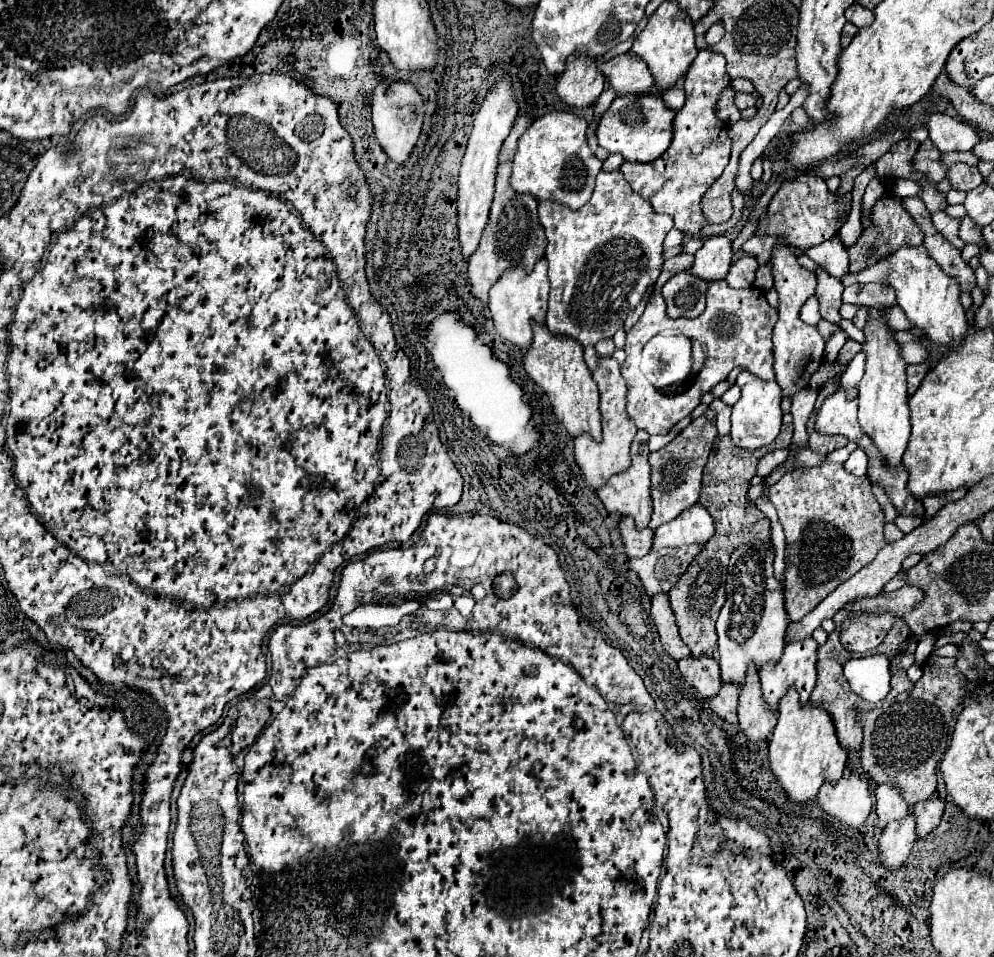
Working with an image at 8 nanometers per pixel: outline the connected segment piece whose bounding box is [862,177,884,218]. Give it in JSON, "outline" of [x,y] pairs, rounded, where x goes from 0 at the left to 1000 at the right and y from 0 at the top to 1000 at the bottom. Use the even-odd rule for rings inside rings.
{"outline":[[[884,185],[878,186],[870,197],[870,202],[867,208],[868,224],[870,228],[876,227],[876,219],[882,209],[889,203],[888,189]]]}

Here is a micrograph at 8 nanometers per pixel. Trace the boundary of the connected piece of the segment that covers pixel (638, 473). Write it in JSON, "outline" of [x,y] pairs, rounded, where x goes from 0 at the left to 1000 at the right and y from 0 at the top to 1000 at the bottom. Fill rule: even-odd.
{"outline":[[[642,449],[642,454],[638,456],[638,462],[634,466],[634,476],[636,476],[636,485],[632,491],[616,497],[600,516],[602,520],[608,525],[612,535],[624,535],[626,539],[636,539],[640,543],[642,552],[650,552],[654,545],[654,537],[656,537],[656,520],[654,520],[654,485],[652,485],[652,451]]]}

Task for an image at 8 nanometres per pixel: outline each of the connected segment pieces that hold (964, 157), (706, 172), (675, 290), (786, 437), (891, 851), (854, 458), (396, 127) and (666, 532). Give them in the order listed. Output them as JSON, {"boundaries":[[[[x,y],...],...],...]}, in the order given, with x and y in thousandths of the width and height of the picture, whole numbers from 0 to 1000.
{"boundaries":[[[[958,159],[958,161],[948,161],[948,169],[954,169],[954,173],[956,173],[956,171],[964,171],[964,169],[984,169],[984,167],[978,163],[978,159],[974,159],[974,161]]],[[[704,52],[698,61],[690,82],[690,109],[678,123],[678,146],[674,155],[656,169],[626,169],[624,178],[632,188],[636,201],[648,203],[648,207],[656,213],[662,224],[672,224],[678,230],[678,238],[692,242],[698,247],[724,247],[738,237],[746,226],[748,207],[742,199],[736,201],[736,226],[734,230],[725,234],[715,234],[710,231],[704,209],[712,201],[712,196],[724,186],[732,167],[734,167],[734,144],[732,144],[732,130],[722,125],[718,119],[718,109],[724,102],[724,96],[734,88],[728,59]]],[[[682,284],[666,301],[666,309],[672,320],[670,328],[674,332],[700,332],[704,326],[708,326],[710,303],[712,295],[706,290],[700,290],[692,284]]],[[[795,443],[795,445],[787,445],[787,449],[785,449],[785,454],[783,454],[783,458],[781,458],[781,462],[779,462],[779,468],[793,468],[795,466],[795,462],[797,462],[797,449],[799,449],[799,445]]],[[[915,848],[909,859],[895,859],[885,876],[885,899],[891,907],[905,907],[922,878],[922,855]]],[[[859,470],[855,474],[855,479],[849,483],[849,489],[859,495],[859,497],[871,497],[871,491],[873,491],[873,476],[869,470]]],[[[392,86],[392,90],[380,90],[376,94],[376,100],[374,100],[376,138],[388,163],[400,173],[404,173],[410,167],[414,155],[419,153],[419,146],[425,136],[425,125],[427,125],[427,109],[421,94],[414,88]]],[[[700,525],[700,529],[694,529],[684,537],[684,541],[678,541],[676,545],[660,552],[658,562],[658,575],[670,573],[670,571],[688,571],[688,568],[708,568],[718,558],[718,543],[712,537],[708,529]]]]}

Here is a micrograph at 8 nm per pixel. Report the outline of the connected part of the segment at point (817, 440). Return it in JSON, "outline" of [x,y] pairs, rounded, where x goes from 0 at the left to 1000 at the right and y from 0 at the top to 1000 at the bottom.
{"outline":[[[815,435],[811,449],[813,449],[813,464],[821,472],[833,474],[833,472],[843,470],[843,468],[847,468],[847,466],[853,464],[853,460],[849,456],[825,456],[825,454],[821,454],[819,451],[819,435]]]}

